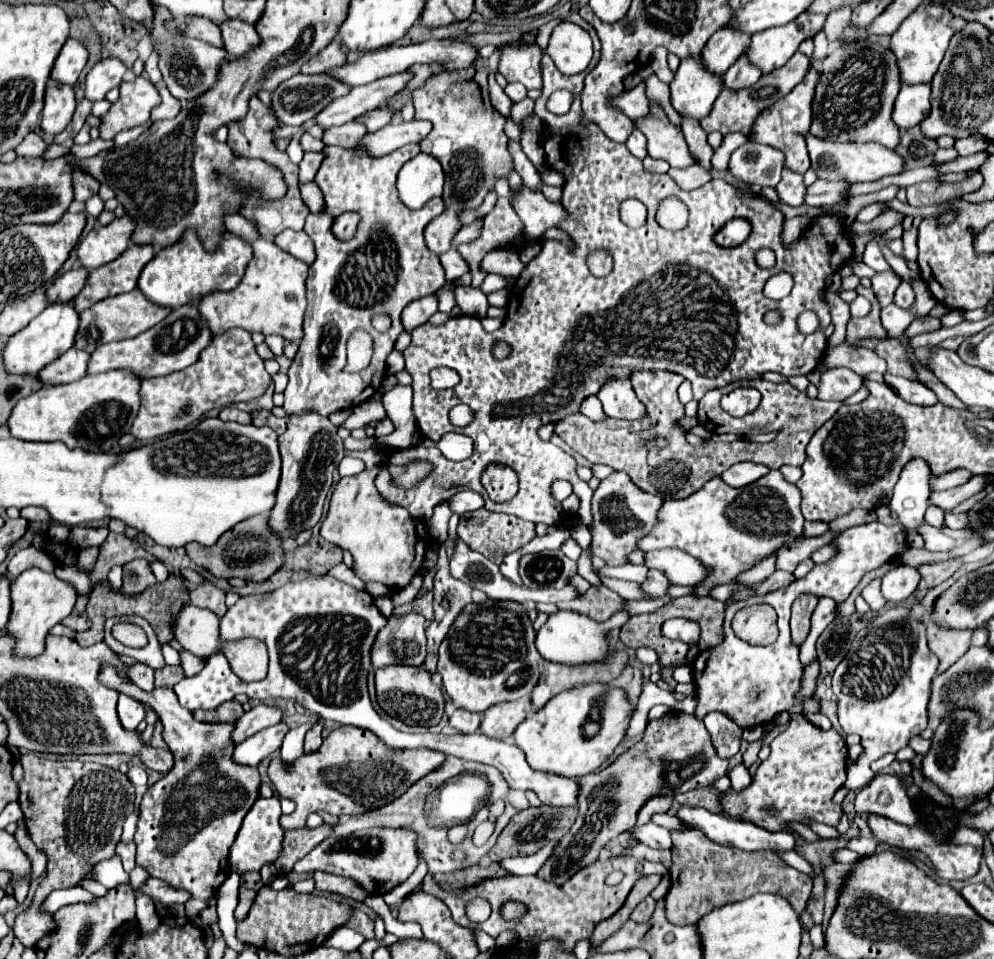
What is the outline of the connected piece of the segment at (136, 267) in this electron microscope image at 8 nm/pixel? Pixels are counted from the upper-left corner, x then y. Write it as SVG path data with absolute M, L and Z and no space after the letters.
M130 244L126 248L126 254L122 254L120 258L116 258L114 262L98 268L98 270L92 270L88 284L74 298L78 312L90 308L92 304L96 304L108 296L116 296L116 294L134 290L138 286L138 276L142 272L142 268L154 258L154 254L156 254L154 246Z

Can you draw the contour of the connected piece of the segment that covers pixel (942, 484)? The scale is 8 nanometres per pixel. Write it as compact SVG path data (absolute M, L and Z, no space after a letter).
M950 470L946 474L940 476L930 476L930 490L932 492L940 492L940 490L948 490L948 488L956 488L960 484L966 484L972 478L972 474L968 470Z

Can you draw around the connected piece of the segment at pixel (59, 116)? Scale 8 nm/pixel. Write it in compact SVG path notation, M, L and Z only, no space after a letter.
M50 78L48 88L46 88L46 104L44 104L42 118L40 118L42 132L50 136L56 136L58 132L62 132L72 120L74 108L76 108L74 88L54 82Z

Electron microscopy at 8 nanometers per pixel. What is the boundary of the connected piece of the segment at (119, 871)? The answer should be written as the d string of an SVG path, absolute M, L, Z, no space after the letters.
M114 856L110 860L104 860L102 864L96 864L94 870L98 870L98 874L94 874L96 880L100 884L104 884L106 888L118 888L118 886L128 882L128 874L124 872L118 856Z

